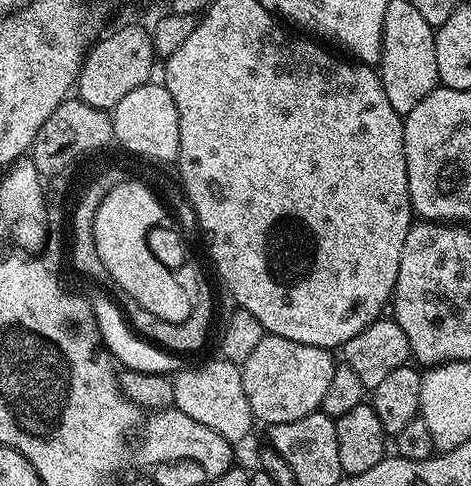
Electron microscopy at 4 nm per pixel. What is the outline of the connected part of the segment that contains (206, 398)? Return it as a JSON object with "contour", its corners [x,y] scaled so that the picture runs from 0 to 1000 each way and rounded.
{"contour":[[[456,737],[423,757],[389,755],[367,776],[369,833],[399,860],[416,860],[425,877],[444,877],[459,885],[478,905],[507,909],[531,889],[531,879],[544,872],[535,844],[527,835],[527,811],[518,811],[514,759],[488,741]]]}

